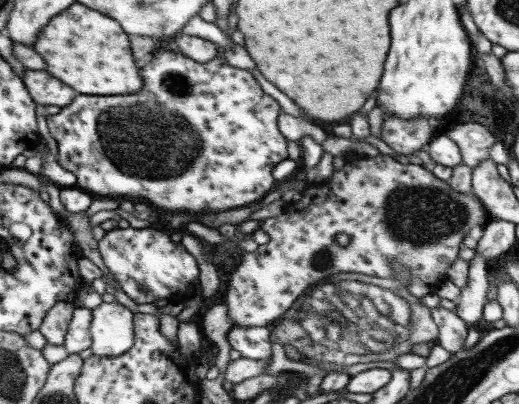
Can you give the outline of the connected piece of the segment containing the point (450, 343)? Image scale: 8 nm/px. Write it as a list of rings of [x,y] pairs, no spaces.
[[[442,307],[429,308],[430,316],[437,326],[437,335],[434,344],[441,346],[449,353],[455,353],[463,348],[467,335],[468,325],[456,316],[451,309],[448,311]]]

